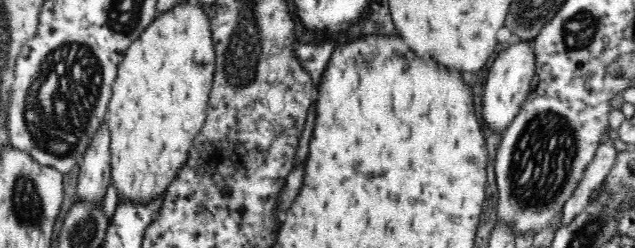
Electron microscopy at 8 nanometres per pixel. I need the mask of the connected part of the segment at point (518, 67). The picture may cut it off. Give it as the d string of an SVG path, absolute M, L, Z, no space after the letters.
M530 40L512 43L510 47L502 49L496 55L496 61L488 73L488 79L484 85L484 97L482 97L483 116L490 129L496 130L497 133L504 133L531 92L530 81L536 74L536 54Z

